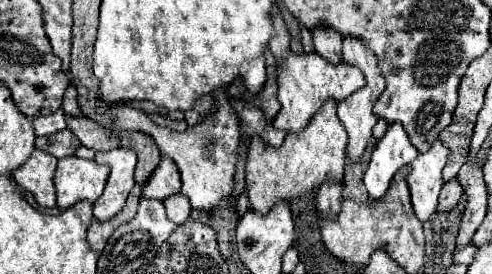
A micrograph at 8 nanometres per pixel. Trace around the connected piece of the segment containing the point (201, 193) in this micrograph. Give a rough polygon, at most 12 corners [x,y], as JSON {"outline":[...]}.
{"outline":[[227,87],[217,111],[167,131],[128,102],[113,125],[151,135],[181,173],[193,209],[231,195],[239,145]]}

